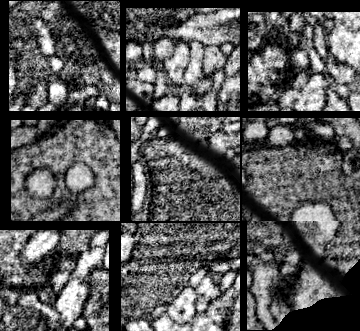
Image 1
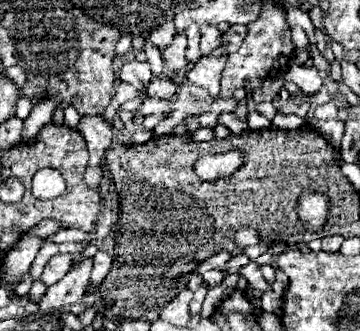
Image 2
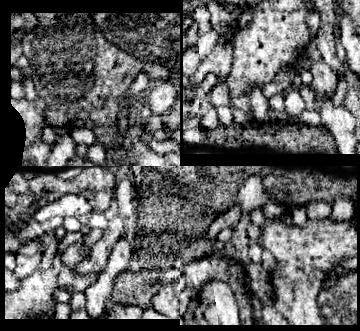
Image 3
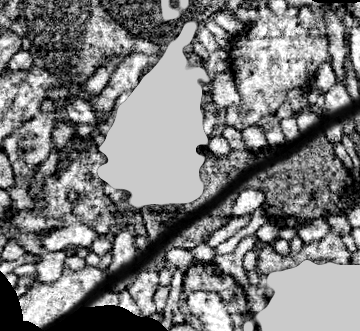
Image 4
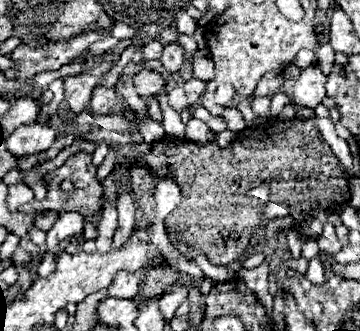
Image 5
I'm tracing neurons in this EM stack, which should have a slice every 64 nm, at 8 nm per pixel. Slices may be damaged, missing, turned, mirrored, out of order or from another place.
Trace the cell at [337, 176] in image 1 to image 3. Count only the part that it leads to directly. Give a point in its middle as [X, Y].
[182, 201]

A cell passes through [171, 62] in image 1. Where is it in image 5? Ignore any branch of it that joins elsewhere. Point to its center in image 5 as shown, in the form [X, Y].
[174, 56]

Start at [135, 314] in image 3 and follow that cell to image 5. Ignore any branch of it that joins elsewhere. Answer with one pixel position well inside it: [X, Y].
[121, 314]

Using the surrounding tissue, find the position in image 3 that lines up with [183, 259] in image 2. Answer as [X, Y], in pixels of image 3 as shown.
[192, 248]

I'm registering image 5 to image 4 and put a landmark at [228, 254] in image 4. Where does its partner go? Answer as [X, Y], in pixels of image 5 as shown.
[250, 272]

